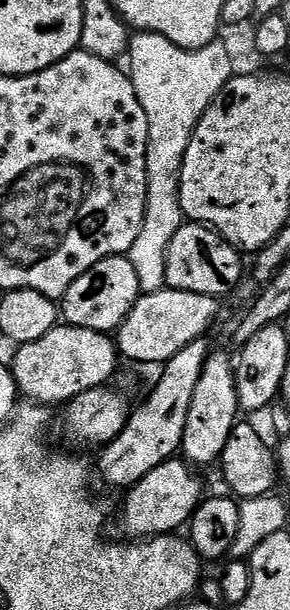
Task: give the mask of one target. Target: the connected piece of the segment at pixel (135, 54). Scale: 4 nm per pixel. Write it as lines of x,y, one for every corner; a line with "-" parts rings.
138,32
130,37
128,75
140,106
144,106
144,118
148,118
144,222
128,253
143,293
165,289
168,242
184,223
178,197
182,159
200,118
236,72
224,40
219,38
203,48
181,48
155,32

